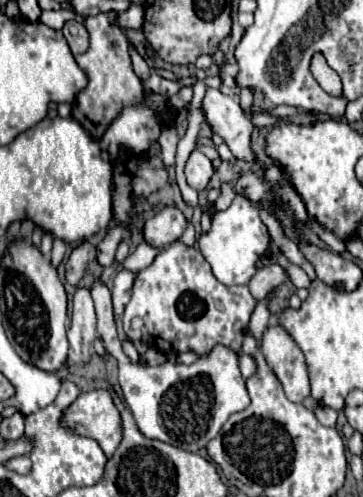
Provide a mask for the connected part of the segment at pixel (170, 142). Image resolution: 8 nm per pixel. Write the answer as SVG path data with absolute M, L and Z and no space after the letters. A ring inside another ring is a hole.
M164 126L160 138L160 158L162 158L162 166L168 170L174 164L174 156L176 156L176 144L178 144L178 134L174 130L174 126Z

